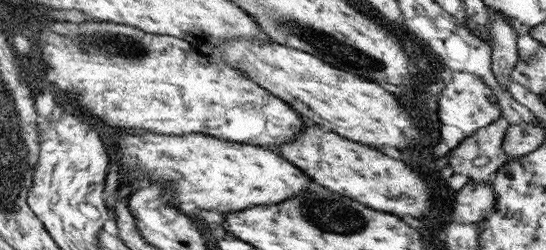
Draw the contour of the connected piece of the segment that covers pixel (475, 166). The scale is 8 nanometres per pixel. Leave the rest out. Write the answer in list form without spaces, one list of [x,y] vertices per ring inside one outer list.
[[[502,116],[498,121],[490,123],[488,127],[477,129],[473,134],[470,134],[468,138],[464,139],[458,147],[450,151],[450,159],[448,159],[447,165],[452,167],[454,174],[466,175],[469,182],[490,181],[502,165],[508,161],[517,159],[508,156],[508,154],[504,152],[504,148],[502,148],[508,127],[510,127],[510,124],[508,124],[508,121]]]

